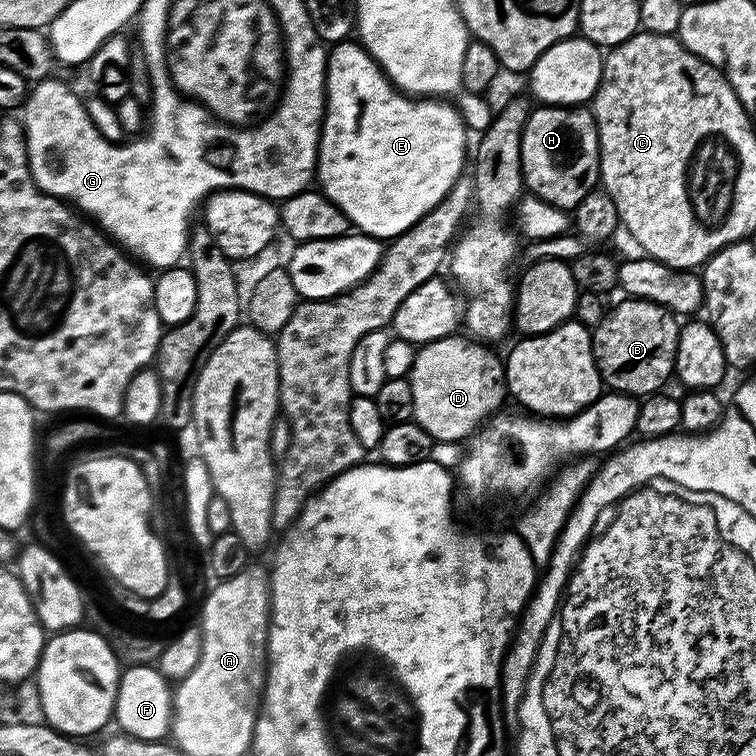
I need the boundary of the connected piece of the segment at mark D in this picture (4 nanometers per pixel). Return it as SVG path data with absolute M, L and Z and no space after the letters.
M442 336L416 348L410 379L412 382L412 415L414 424L427 432L433 441L460 440L471 437L491 417L501 411L502 405L492 400L502 392L502 364L496 361L489 345L476 340Z

